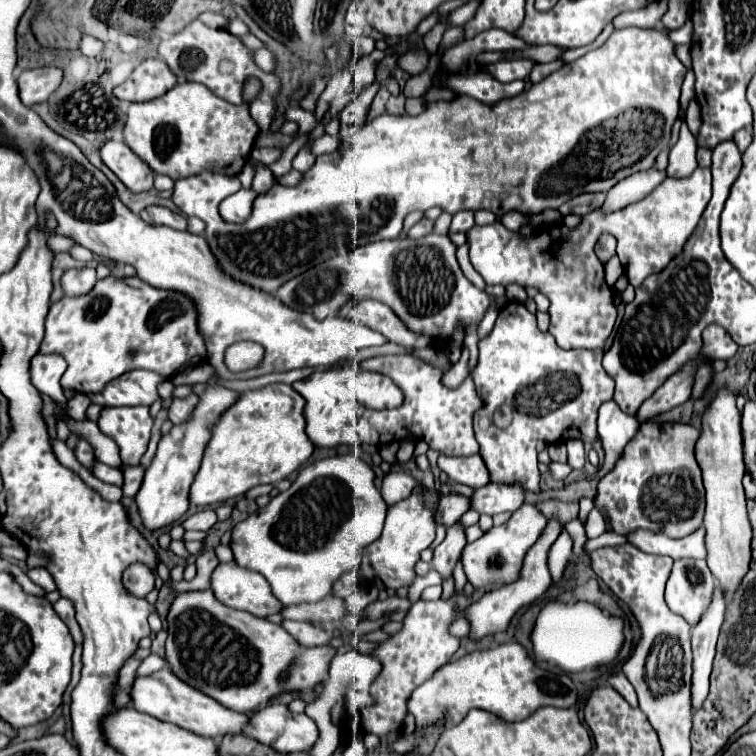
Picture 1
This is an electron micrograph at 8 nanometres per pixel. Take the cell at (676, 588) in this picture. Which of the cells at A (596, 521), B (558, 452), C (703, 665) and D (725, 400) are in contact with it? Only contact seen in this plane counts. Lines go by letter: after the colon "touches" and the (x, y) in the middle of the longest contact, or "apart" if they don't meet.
A: apart
B: apart
C: touches (707, 608)
D: touches (711, 573)

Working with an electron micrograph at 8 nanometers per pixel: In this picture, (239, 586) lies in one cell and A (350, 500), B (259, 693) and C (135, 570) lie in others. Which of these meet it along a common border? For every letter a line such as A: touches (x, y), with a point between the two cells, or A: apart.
A: touches (264, 578)
B: touches (235, 608)
C: apart

